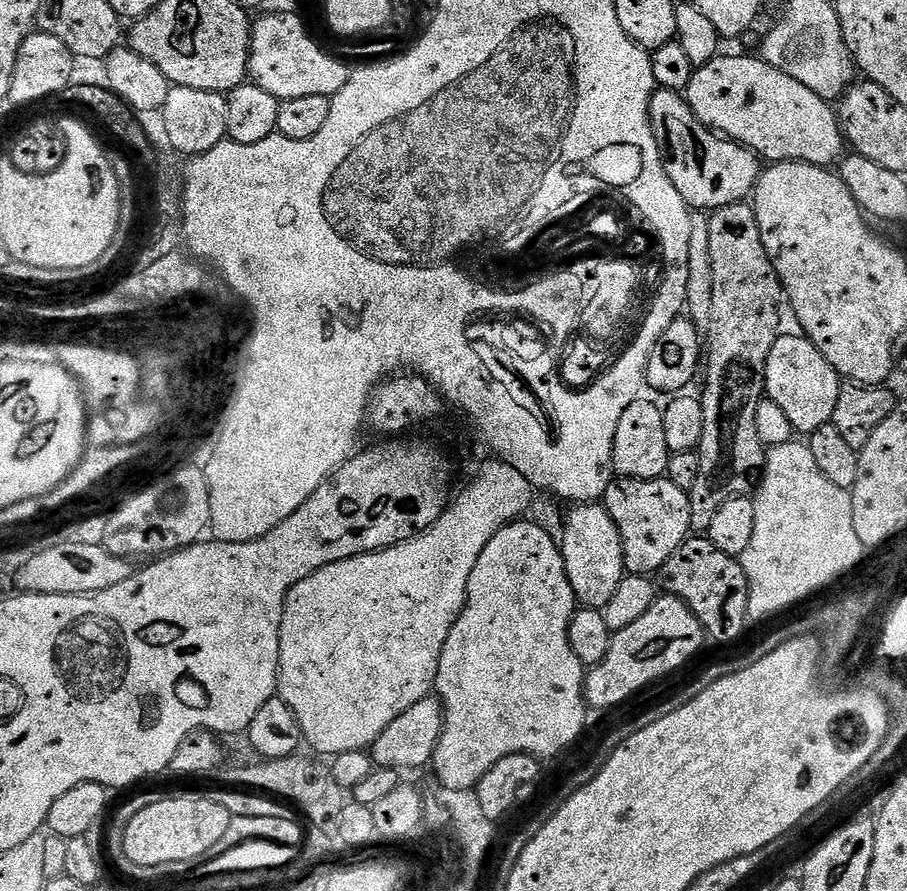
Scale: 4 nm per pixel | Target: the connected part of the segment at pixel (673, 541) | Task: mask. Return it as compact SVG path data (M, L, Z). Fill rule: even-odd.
M616 476L602 501L605 510L614 518L618 534L622 534L624 567L631 575L651 577L659 573L670 554L678 550L693 531L690 498L667 478L639 480L629 476Z

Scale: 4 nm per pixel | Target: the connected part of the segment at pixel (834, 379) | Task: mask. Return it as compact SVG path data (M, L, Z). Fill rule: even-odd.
M781 334L777 336L774 346L770 346L770 358L766 358L764 391L767 399L773 400L785 412L786 418L790 418L790 426L793 430L797 433L810 434L822 426L831 424L834 406L838 406L842 378L834 370L834 366L830 366L830 362L826 362L826 358L822 358L822 354L818 350L818 346L814 346L814 342L810 342L803 334L795 335Z

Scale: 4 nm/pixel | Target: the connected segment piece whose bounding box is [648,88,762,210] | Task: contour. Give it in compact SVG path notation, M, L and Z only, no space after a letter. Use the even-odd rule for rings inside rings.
M668 88L653 92L648 113L660 153L664 156L666 174L689 209L715 210L747 201L755 193L762 171L761 157L751 148L703 124L681 93Z

